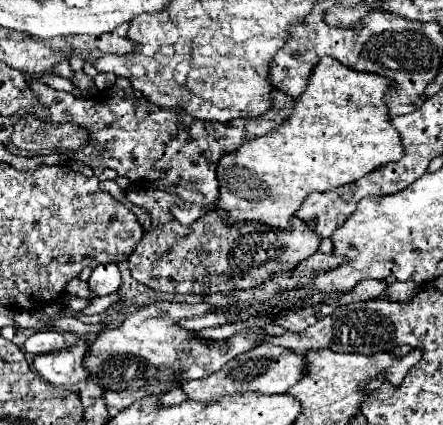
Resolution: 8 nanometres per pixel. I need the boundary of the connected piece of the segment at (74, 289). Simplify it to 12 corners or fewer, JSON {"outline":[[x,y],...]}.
{"outline":[[73,278],[65,284],[69,296],[95,298],[87,282]]}

